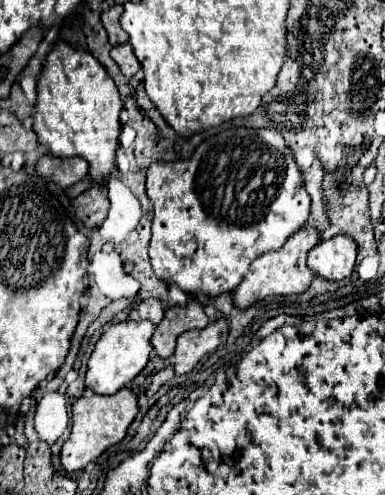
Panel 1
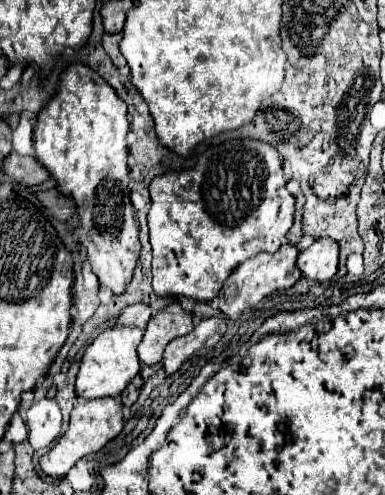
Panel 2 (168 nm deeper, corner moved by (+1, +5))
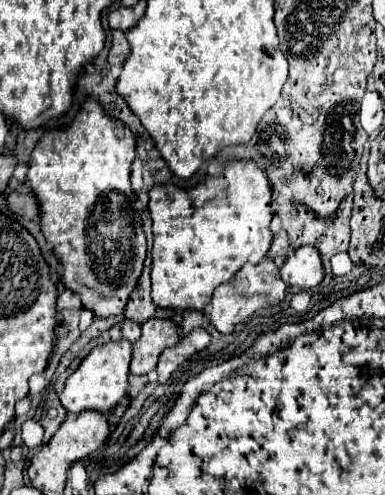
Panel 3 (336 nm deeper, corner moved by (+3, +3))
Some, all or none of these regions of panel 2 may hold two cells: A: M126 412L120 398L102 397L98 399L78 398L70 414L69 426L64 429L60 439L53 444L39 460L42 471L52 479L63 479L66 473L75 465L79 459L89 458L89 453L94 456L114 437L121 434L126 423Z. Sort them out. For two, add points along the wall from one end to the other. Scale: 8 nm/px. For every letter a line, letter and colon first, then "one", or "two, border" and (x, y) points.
A: one

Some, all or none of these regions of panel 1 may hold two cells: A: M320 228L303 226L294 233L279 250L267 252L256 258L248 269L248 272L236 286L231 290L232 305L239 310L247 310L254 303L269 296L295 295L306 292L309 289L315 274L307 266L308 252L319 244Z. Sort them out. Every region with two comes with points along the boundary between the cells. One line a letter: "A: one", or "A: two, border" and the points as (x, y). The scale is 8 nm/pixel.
A: one

